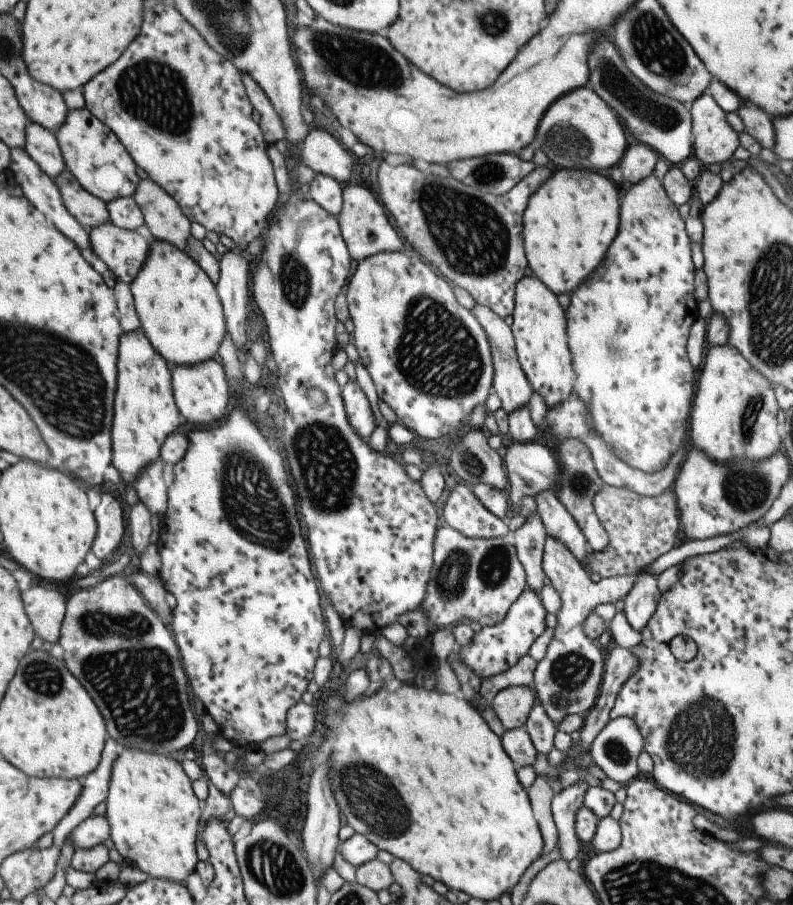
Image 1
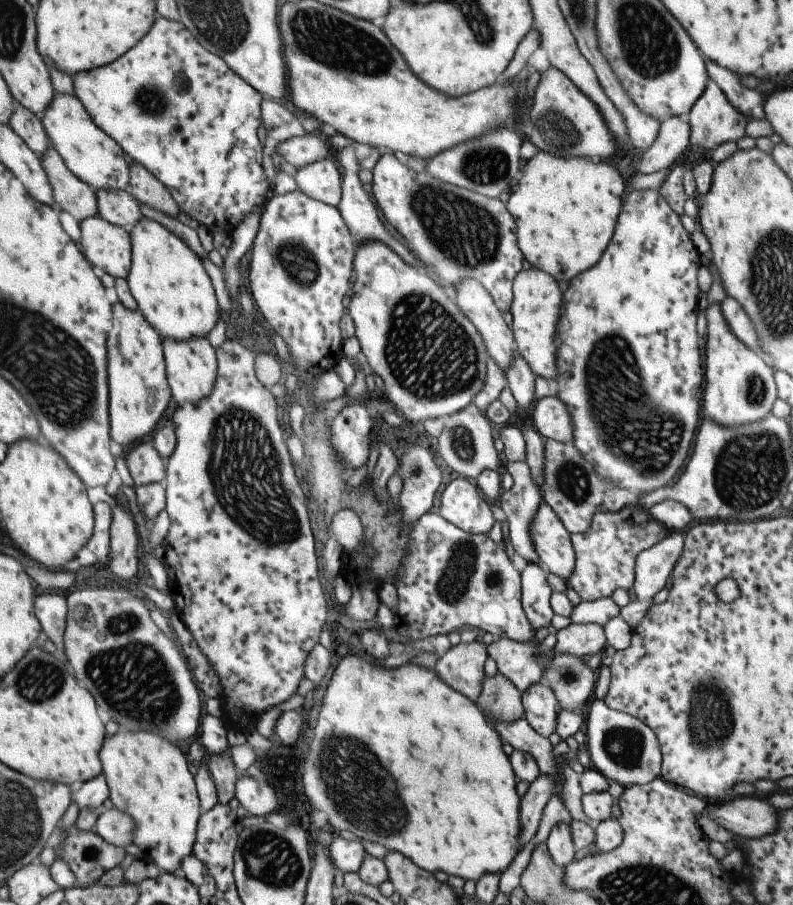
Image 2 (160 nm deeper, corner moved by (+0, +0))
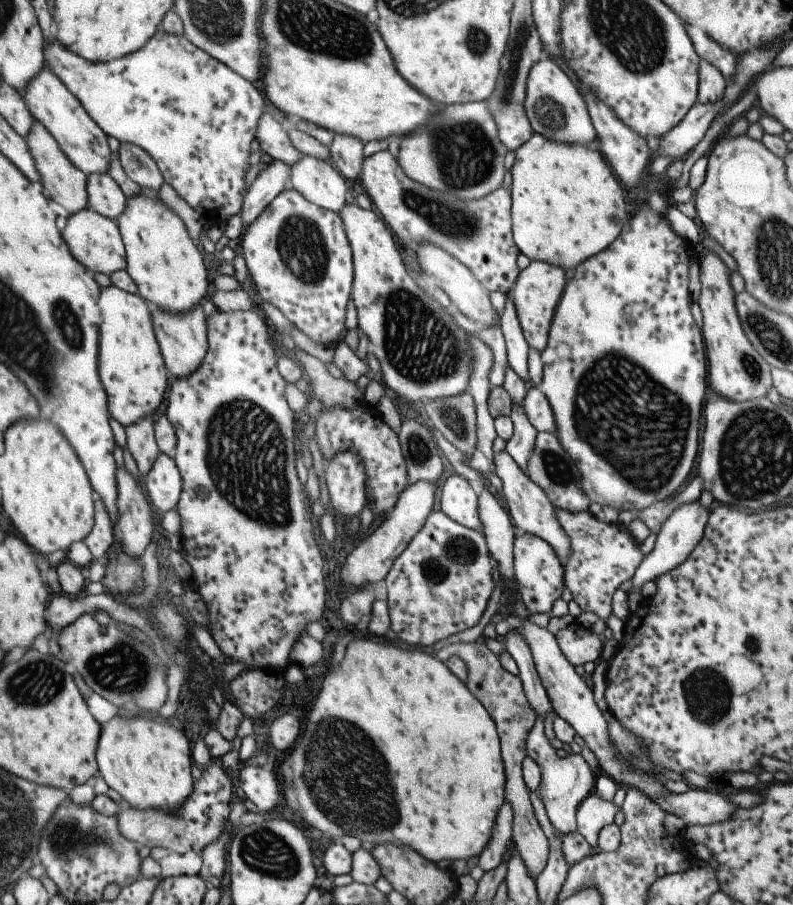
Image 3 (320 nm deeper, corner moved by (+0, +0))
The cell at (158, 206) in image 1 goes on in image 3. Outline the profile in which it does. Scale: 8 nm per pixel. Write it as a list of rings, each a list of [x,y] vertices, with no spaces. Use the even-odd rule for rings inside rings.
[[[120,143],[119,151],[124,171],[139,185],[149,191],[159,193],[166,182],[153,155],[142,146]]]

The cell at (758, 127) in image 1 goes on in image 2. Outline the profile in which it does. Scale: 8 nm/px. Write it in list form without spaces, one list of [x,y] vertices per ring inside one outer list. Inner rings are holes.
[[[707,60],[704,62],[708,79],[715,82],[715,85],[723,92],[725,99],[737,112],[741,112],[749,121],[766,120],[763,100],[755,90],[741,86],[740,78],[737,75],[717,66],[715,62],[707,62]]]

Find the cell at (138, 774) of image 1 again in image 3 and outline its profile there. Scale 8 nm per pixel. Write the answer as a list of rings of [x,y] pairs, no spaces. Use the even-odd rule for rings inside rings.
[[[116,716],[107,722],[100,723],[101,736],[97,751],[97,760],[101,776],[110,788],[118,792],[123,802],[138,809],[163,809],[176,813],[180,806],[191,796],[194,782],[191,776],[191,744],[185,732],[177,730],[171,724],[161,724],[151,718]]]

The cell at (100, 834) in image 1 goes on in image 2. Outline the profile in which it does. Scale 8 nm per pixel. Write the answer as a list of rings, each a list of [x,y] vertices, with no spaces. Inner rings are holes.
[[[117,808],[103,811],[94,829],[105,842],[117,847],[123,846],[123,848],[133,845],[135,830],[137,830],[137,824],[133,816]]]

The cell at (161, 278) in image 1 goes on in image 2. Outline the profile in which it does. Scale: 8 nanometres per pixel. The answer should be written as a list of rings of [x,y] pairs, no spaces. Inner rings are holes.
[[[143,218],[129,232],[133,238],[133,264],[127,280],[138,310],[164,340],[207,338],[217,320],[224,317],[204,262],[183,239],[154,219]]]

